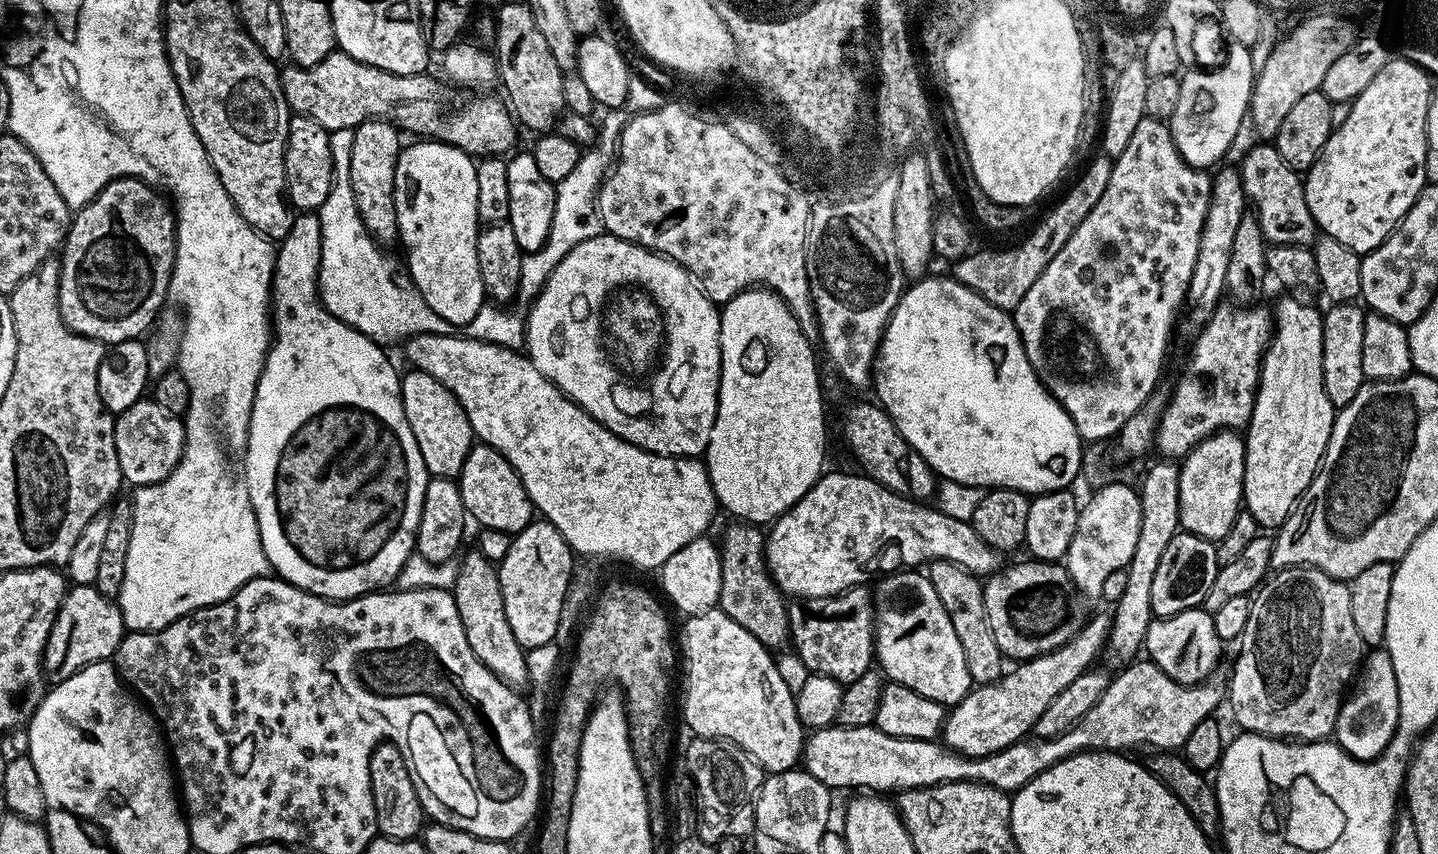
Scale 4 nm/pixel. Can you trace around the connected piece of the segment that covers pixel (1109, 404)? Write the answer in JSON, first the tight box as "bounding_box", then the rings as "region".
{"bounding_box":[1014,58,1212,441],"region":[[[1133,58],[1125,68],[1119,69],[1115,73],[1116,81],[1110,84],[1110,95],[1106,100],[1106,115],[1102,120],[1102,144],[1103,151],[1112,160],[1112,173],[1110,183],[1106,186],[1106,194],[1098,198],[1094,210],[1082,218],[1082,226],[1070,234],[1066,246],[1054,254],[1054,259],[1050,261],[1050,266],[1042,270],[1038,282],[1026,290],[1026,298],[1018,302],[1014,309],[1014,319],[1016,329],[1022,338],[1022,346],[1026,350],[1026,358],[1030,366],[1038,374],[1038,378],[1043,382],[1050,395],[1056,399],[1070,414],[1070,418],[1075,422],[1076,429],[1081,441],[1088,440],[1108,440],[1115,437],[1122,430],[1130,418],[1144,403],[1152,397],[1152,393],[1157,391],[1160,375],[1164,372],[1164,355],[1168,352],[1168,335],[1172,332],[1172,323],[1177,323],[1178,313],[1185,303],[1190,278],[1194,274],[1194,264],[1198,262],[1198,246],[1202,242],[1202,230],[1206,222],[1206,210],[1210,206],[1210,194],[1212,193],[1212,176],[1203,168],[1190,166],[1182,158],[1178,146],[1172,137],[1171,127],[1163,120],[1155,120],[1154,117],[1146,114],[1146,86],[1148,85],[1148,75],[1144,69],[1143,59]]]}

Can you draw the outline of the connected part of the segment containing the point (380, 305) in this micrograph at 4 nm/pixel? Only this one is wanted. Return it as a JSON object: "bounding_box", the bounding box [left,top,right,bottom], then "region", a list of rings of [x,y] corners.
{"bounding_box":[318,128,442,345],"region":[[[351,128],[338,130],[330,135],[330,150],[336,163],[332,196],[340,196],[340,212],[333,206],[328,206],[319,215],[322,226],[318,281],[320,302],[331,316],[364,336],[369,336],[375,344],[399,345],[419,332],[437,331],[442,321],[436,317],[434,310],[425,306],[423,299],[408,300],[392,273],[391,262],[380,253],[383,252],[381,245],[373,240],[366,226],[362,226],[362,218],[354,202],[354,190],[350,190],[350,146],[353,142],[354,131]]]}

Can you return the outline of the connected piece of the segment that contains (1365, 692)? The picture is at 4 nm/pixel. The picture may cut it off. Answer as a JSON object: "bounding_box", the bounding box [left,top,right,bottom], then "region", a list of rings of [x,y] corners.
{"bounding_box":[1335,650,1399,760],"region":[[[1387,650],[1369,651],[1350,691],[1345,695],[1344,705],[1340,707],[1335,743],[1355,760],[1376,760],[1394,738],[1399,713],[1398,678],[1394,678],[1394,662],[1390,662]]]}

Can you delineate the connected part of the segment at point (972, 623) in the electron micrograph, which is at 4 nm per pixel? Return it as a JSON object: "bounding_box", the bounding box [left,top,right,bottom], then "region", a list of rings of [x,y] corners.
{"bounding_box":[926,560,1006,685],"region":[[[949,560],[931,561],[927,565],[926,575],[934,590],[938,590],[938,598],[942,598],[946,614],[950,614],[950,623],[954,626],[954,634],[958,634],[962,655],[966,658],[966,670],[970,670],[973,685],[996,683],[1006,671],[1006,657],[994,638],[994,630],[990,630],[990,621],[986,618],[981,577],[970,574],[962,566]]]}

